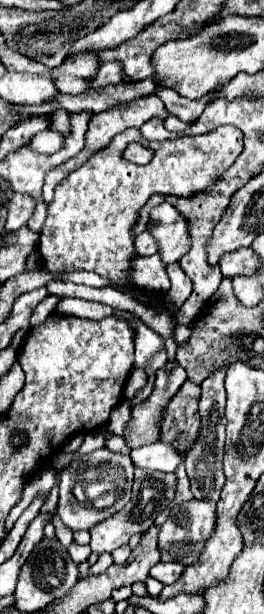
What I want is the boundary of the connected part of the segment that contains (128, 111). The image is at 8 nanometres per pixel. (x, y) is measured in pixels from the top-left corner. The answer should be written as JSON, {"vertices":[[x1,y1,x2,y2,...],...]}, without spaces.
{"vertices":[[157,95,141,97,141,99,135,99,135,101,131,101,131,103,115,105,115,107,111,107,111,109,103,111,103,113,97,113,97,115,91,119,91,123,89,123,89,135,87,135,87,143,85,143,83,151,81,151,79,155,71,157,71,159,69,159,67,163,63,163,61,167,51,169,51,171,45,175,45,185,43,185,43,199,45,199,45,203,49,203,49,201,53,199,53,189,59,185,59,181,61,181,67,173,71,173,73,169,79,169,95,151,99,151,101,147,107,147,107,143,113,139,113,135,117,135,119,131,125,131,127,127,137,127,137,129,139,129,143,123,147,123,147,121,153,119,153,117,167,119,167,115,169,115,169,111,165,109,163,101,161,101]]}

